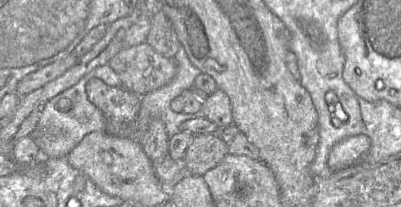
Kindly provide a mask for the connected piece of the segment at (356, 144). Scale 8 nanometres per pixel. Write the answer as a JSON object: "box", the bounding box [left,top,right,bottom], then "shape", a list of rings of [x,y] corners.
{"box":[327,133,371,172],"shape":[[[365,133],[350,136],[338,142],[330,151],[327,167],[337,172],[361,162],[371,146],[371,139]]]}

